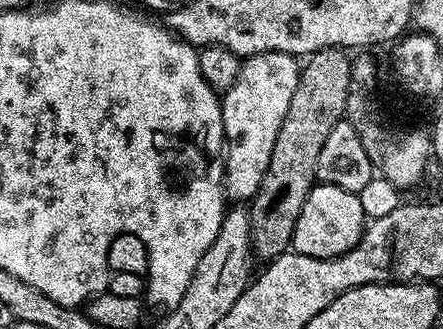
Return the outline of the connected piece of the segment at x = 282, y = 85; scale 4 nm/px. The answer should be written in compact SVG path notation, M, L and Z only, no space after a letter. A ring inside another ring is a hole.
M264 52L246 56L241 61L239 78L235 78L233 85L221 96L223 130L227 141L225 194L230 201L252 201L254 194L259 190L263 174L267 174L267 162L271 162L271 150L275 150L275 138L279 134L279 126L283 126L283 118L287 118L287 106L291 106L291 94L295 94L300 73L298 57L288 56L285 52Z

